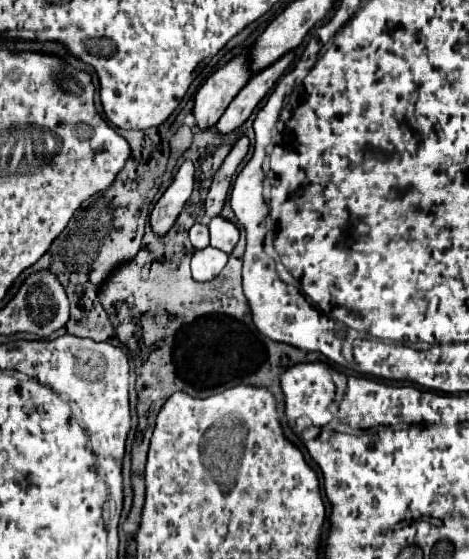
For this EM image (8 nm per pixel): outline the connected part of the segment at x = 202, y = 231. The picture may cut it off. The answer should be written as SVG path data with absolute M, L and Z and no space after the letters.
M194 223L190 229L190 241L196 249L202 249L208 245L208 227L202 223Z

